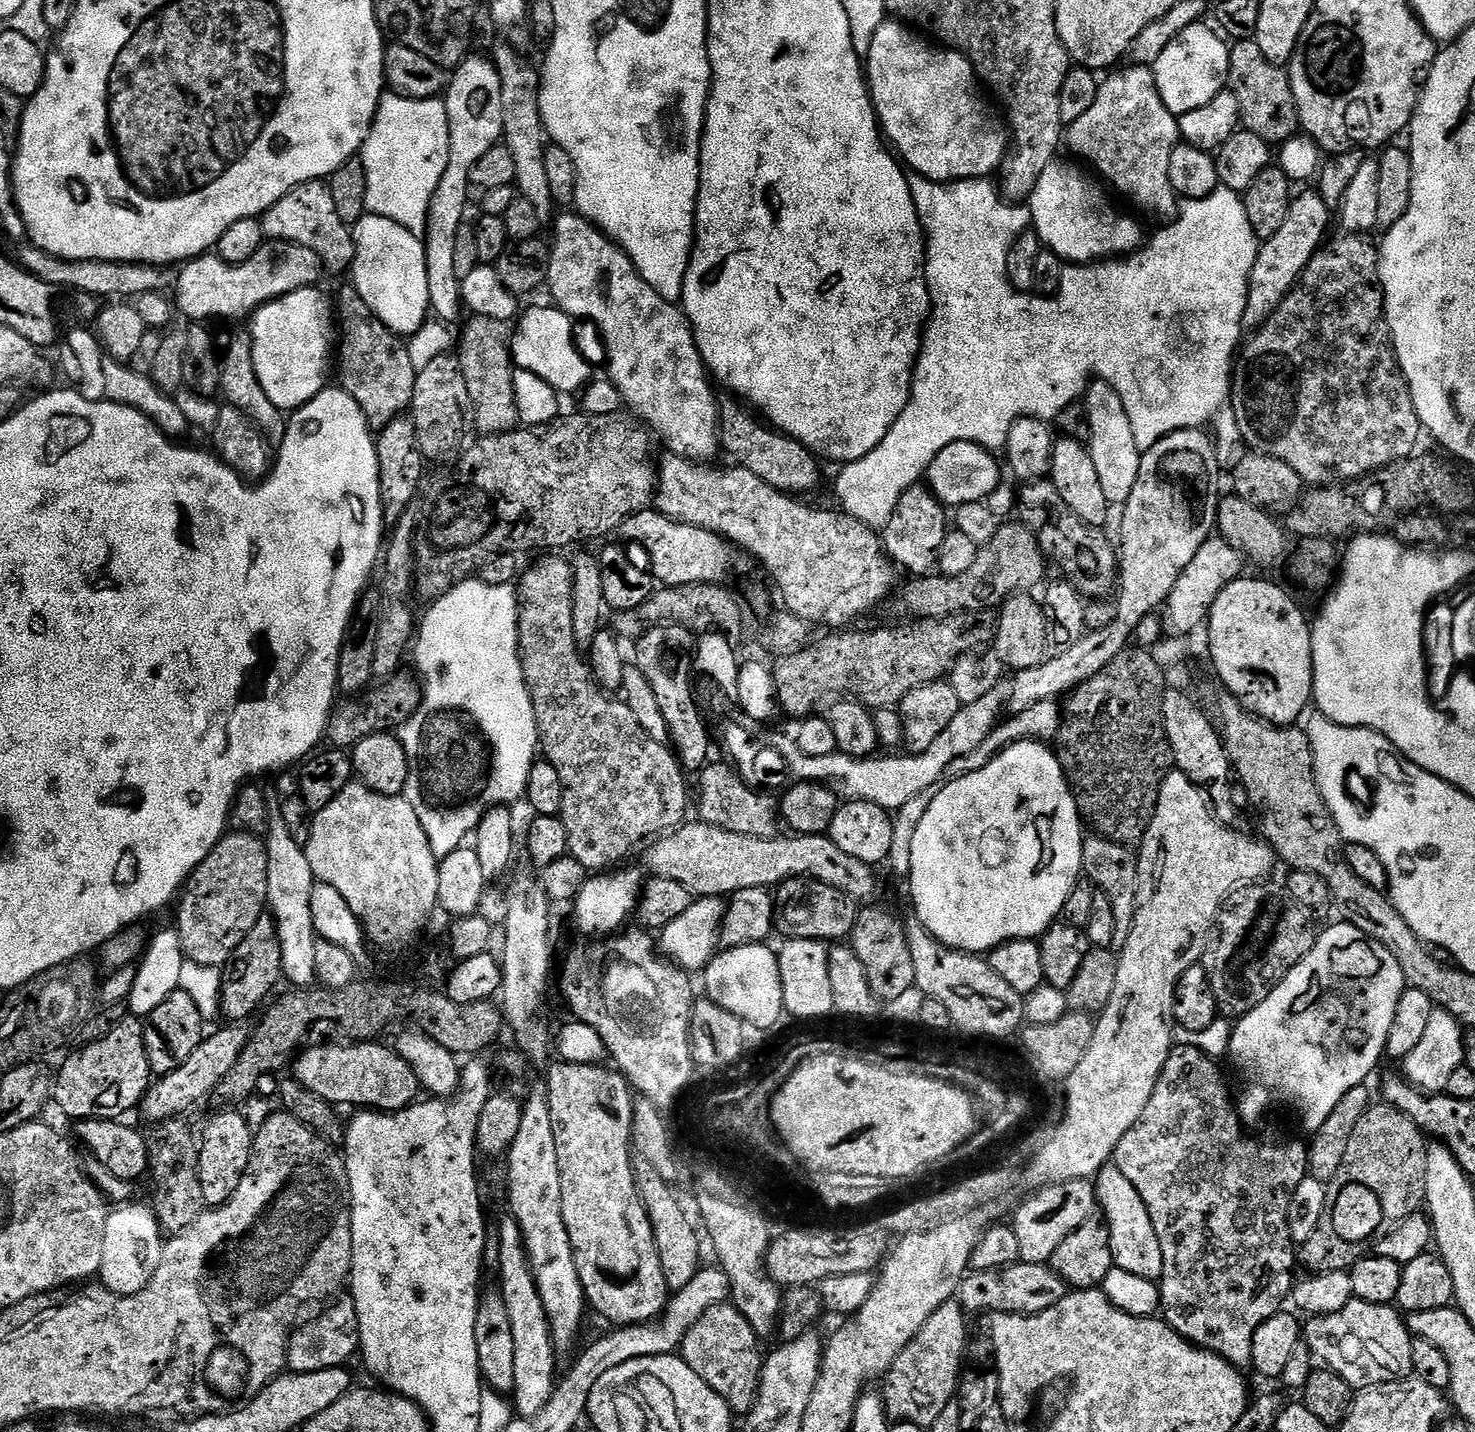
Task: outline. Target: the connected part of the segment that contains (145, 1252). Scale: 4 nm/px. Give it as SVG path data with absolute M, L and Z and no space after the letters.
M129 1202L109 1211L106 1222L106 1238L102 1238L102 1266L98 1273L99 1283L119 1296L138 1294L154 1278L154 1270L162 1262L166 1243L155 1211L144 1204Z

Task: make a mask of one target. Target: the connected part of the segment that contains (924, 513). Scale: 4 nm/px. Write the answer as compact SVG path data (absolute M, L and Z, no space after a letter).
M918 483L898 498L898 506L894 506L894 514L882 530L884 553L901 573L909 572L909 577L929 575L936 568L938 550L949 531L950 516L945 505L940 503L927 483Z

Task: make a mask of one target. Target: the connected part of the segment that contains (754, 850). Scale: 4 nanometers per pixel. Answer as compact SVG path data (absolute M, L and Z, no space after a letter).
M685 823L669 831L663 838L653 839L643 849L643 867L652 876L682 882L682 886L686 886L693 897L727 898L738 890L772 890L785 881L797 878L824 883L835 890L844 891L857 902L871 901L868 899L876 892L877 869L866 862L858 862L858 858L853 858L851 854L845 854L841 848L834 846L832 837L827 834L777 834L772 838L754 838L716 828L712 824L695 823Z

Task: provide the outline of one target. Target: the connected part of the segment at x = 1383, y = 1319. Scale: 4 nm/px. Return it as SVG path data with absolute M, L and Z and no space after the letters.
M1352 1299L1342 1310L1329 1316L1313 1316L1302 1328L1302 1340L1312 1351L1313 1357L1320 1360L1329 1372L1336 1372L1354 1390L1373 1388L1386 1382L1406 1380L1413 1375L1412 1342L1413 1335L1408 1330L1405 1317L1393 1305L1371 1304Z

